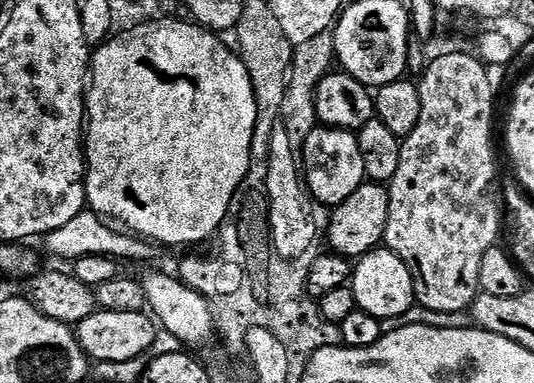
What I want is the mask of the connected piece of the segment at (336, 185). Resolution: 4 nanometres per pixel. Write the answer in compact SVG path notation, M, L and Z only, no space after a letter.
M315 127L307 132L304 138L306 142L302 145L302 155L300 151L300 173L309 196L317 204L325 207L344 203L344 199L348 199L348 195L352 195L352 191L356 191L367 180L365 159L360 149L357 132Z

